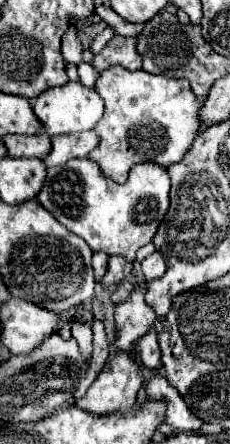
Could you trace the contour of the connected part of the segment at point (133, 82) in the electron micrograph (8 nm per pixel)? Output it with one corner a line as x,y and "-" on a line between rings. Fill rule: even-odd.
111,66
99,76
95,90
105,102
105,114
95,126
101,142
89,158
99,162
105,176
119,184
127,180
133,164
157,162
169,166
183,160
203,124
199,116
203,100
193,94
183,78
175,80
145,70
129,72
123,66

